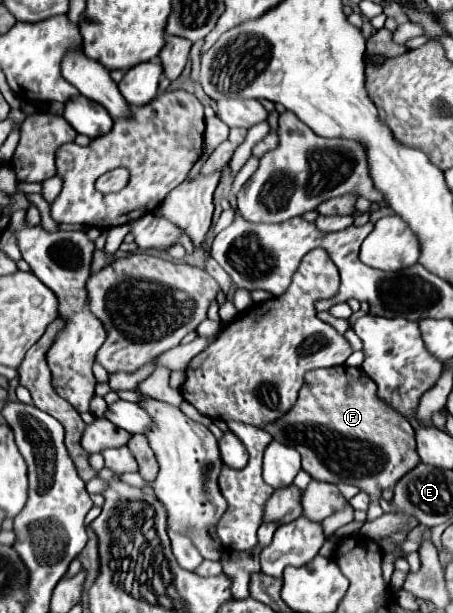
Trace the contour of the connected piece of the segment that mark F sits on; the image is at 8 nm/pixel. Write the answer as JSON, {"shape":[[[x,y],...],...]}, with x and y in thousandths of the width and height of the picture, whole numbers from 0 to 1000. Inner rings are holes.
{"shape":[[[746,595],[728,602],[680,605],[653,661],[627,680],[583,693],[583,700],[605,719],[636,726],[667,742],[667,765],[684,772],[689,781],[720,788],[773,788],[808,801],[817,808],[812,847],[830,847],[848,837],[839,827],[843,801],[870,794],[901,768],[909,768],[909,762],[927,755],[909,693],[879,670],[857,664],[857,657],[839,654],[830,625],[795,599]]]}

